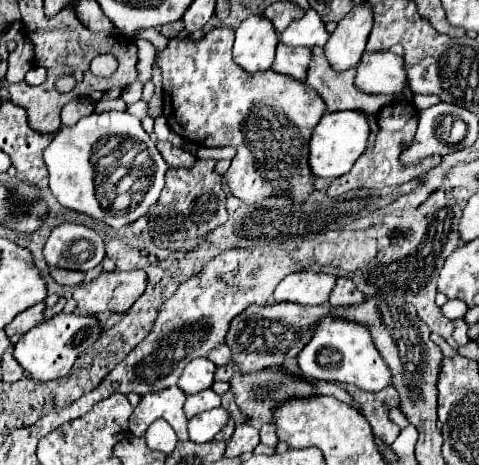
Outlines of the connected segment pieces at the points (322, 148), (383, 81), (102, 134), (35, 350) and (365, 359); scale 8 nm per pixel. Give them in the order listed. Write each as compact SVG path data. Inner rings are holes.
M336 111L326 113L316 125L310 139L310 169L316 177L340 177L346 175L356 159L366 151L370 137L368 115L362 111Z
M390 51L364 53L358 63L354 85L362 89L362 93L394 95L396 101L412 103L412 97L404 95L404 89L408 87L404 59Z
M106 111L106 113L92 113L88 117L82 117L74 127L62 127L54 141L46 147L44 151L44 163L48 167L48 177L50 177L50 191L56 197L56 201L72 211L84 213L88 217L94 217L98 221L106 221L106 225L110 225L112 229L120 229L128 223L134 223L138 217L147 215L152 205L158 203L160 191L164 189L164 175L168 171L168 165L164 161L164 157L158 153L156 143L151 136L142 129L140 119L130 115L130 113L118 113L118 111ZM126 137L134 139L134 141L142 141L154 161L154 174L152 177L152 185L148 189L148 193L144 195L142 201L130 211L130 213L106 213L106 209L100 205L98 197L96 197L96 171L94 171L94 153L98 153L98 147L102 145L120 145Z
M58 313L48 321L38 323L38 327L32 327L28 333L20 337L20 341L14 345L14 357L22 365L22 369L38 381L58 379L64 377L78 355L82 355L98 337L102 335L102 325L96 315L76 315L76 313Z
M330 313L328 317L318 321L314 333L310 333L310 341L304 345L302 353L298 353L296 359L306 377L320 381L352 383L364 391L380 391L392 383L390 371L370 335L370 327L358 325L358 321L346 321L344 317L334 317Z

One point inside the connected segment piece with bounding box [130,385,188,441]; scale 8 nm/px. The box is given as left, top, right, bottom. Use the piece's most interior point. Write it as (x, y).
(168, 403)

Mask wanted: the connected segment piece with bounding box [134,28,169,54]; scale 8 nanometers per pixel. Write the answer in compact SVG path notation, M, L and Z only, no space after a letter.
M149 28L136 33L134 37L148 39L156 48L157 54L161 53L168 45L169 40L158 30Z

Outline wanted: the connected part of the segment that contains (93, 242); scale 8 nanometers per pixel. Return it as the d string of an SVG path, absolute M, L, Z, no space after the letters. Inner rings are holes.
M60 223L52 229L46 245L44 259L50 267L72 271L90 271L100 265L104 257L102 239L84 225Z

